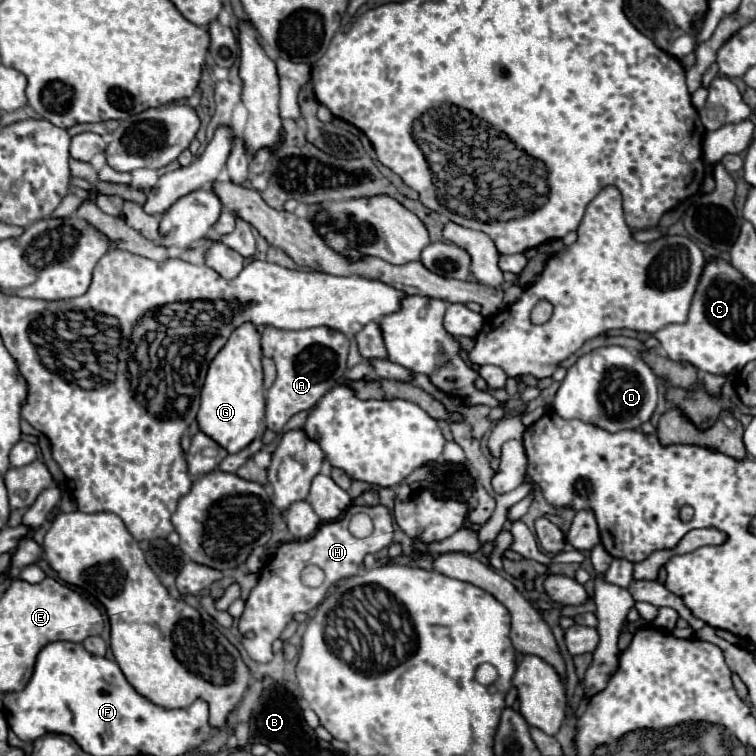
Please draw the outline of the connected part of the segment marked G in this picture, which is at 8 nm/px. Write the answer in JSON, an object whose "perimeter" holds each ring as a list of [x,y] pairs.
{"perimeter":[[[246,322],[234,330],[226,346],[210,362],[202,386],[202,402],[196,420],[200,430],[206,436],[210,436],[214,442],[218,442],[224,450],[228,450],[228,454],[244,450],[254,438],[262,434],[266,400],[264,400],[260,360],[262,360],[260,334],[254,328],[254,324]]]}

